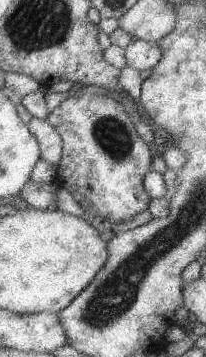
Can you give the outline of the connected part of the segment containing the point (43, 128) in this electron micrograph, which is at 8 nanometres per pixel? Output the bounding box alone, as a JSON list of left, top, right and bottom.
[26,117,62,165]

